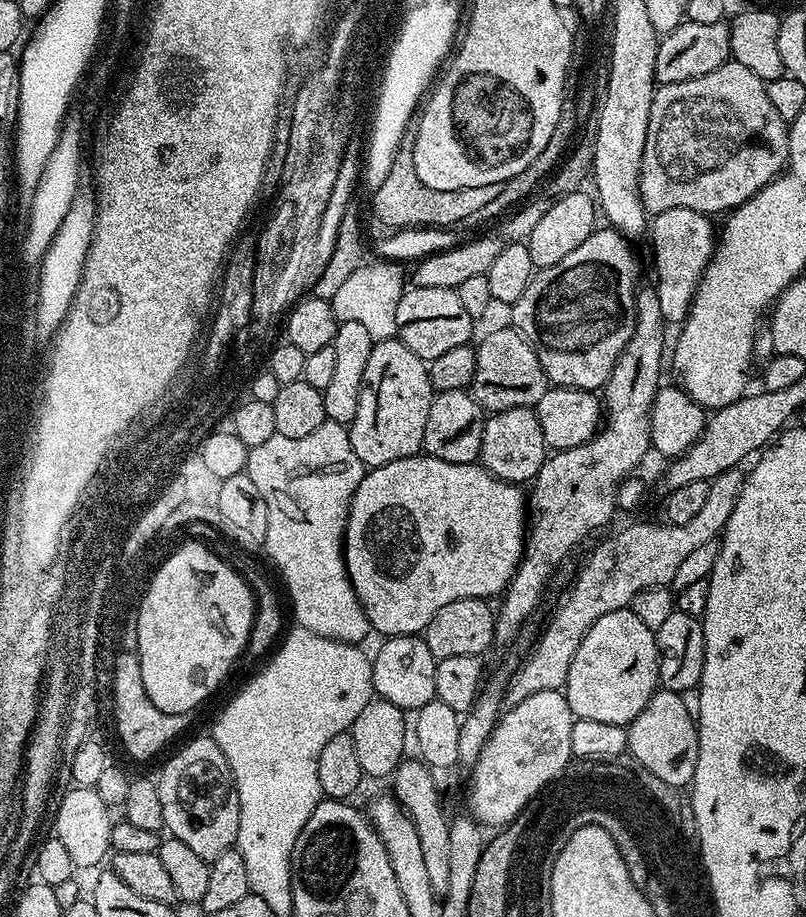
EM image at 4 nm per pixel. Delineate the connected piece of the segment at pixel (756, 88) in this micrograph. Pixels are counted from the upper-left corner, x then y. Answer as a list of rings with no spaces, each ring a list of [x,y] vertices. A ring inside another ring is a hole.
[[[737,60],[677,84],[661,84],[652,96],[648,141],[640,167],[640,201],[649,214],[671,208],[698,210],[705,214],[727,213],[758,195],[785,171],[788,162],[789,125],[774,110],[765,81]]]

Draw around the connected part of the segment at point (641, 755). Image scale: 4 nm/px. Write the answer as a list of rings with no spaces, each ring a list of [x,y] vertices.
[[[658,690],[650,702],[646,702],[642,714],[627,725],[628,752],[633,756],[632,760],[677,790],[687,789],[691,785],[698,766],[700,745],[697,717],[684,700],[687,699],[679,692]]]

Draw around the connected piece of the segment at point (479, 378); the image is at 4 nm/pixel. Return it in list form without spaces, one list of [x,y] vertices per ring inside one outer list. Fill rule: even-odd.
[[[515,327],[496,328],[480,345],[475,345],[476,374],[470,385],[475,400],[485,413],[491,414],[511,408],[533,407],[550,387],[548,376],[538,362],[538,354],[528,345]]]

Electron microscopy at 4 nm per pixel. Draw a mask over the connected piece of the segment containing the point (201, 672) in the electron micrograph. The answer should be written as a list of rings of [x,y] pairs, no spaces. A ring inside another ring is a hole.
[[[184,544],[158,565],[162,575],[157,577],[154,591],[148,593],[146,607],[140,611],[140,627],[134,630],[134,651],[140,657],[142,682],[146,685],[146,694],[150,694],[150,702],[166,714],[192,714],[227,678],[236,659],[241,659],[251,634],[254,595],[232,564],[204,544]]]

